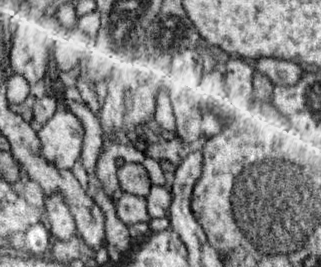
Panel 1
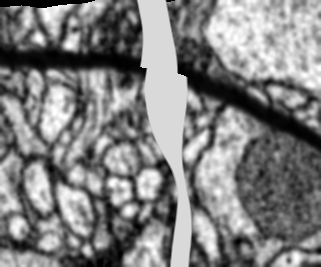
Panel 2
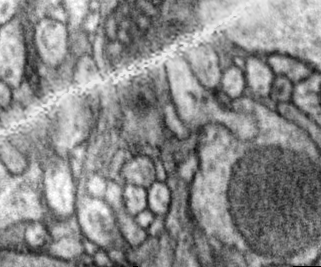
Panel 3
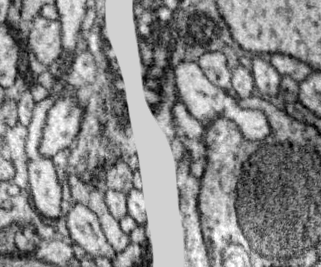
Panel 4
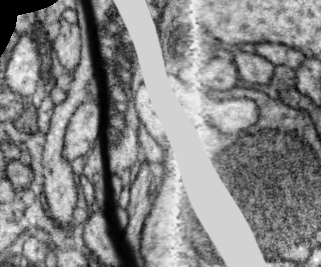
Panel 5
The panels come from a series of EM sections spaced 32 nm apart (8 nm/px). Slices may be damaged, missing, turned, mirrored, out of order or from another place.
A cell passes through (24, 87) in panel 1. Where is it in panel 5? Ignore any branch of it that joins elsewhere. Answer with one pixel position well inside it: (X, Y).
(8, 106)

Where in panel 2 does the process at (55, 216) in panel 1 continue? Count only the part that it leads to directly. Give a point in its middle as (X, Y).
(37, 175)

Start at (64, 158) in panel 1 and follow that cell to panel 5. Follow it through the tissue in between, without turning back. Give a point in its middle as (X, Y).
(81, 137)

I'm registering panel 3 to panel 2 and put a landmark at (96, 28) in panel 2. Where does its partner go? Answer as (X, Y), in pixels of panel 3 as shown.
(111, 15)

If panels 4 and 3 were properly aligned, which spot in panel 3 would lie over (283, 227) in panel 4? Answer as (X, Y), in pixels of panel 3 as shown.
(282, 225)

